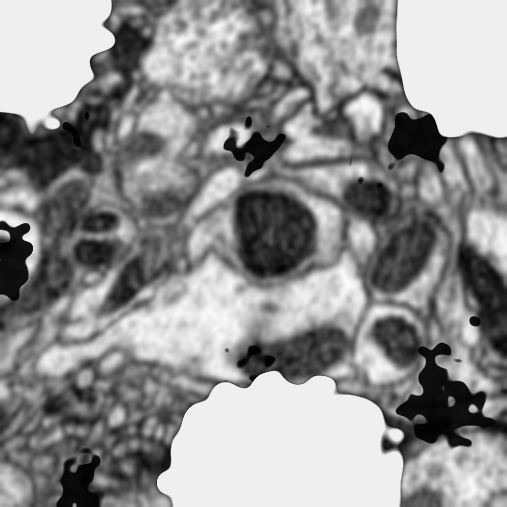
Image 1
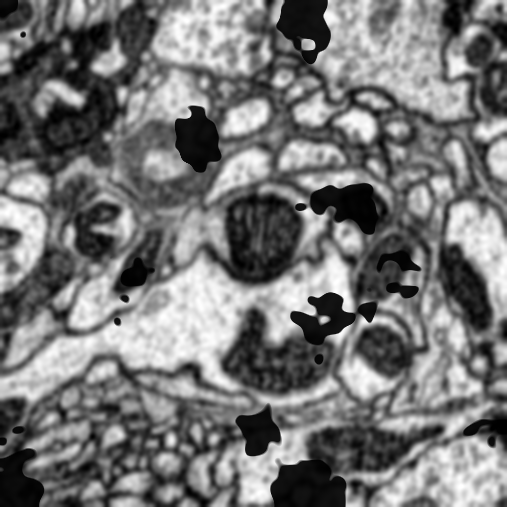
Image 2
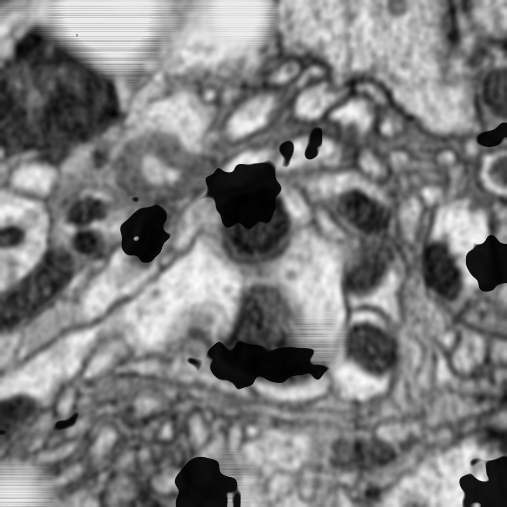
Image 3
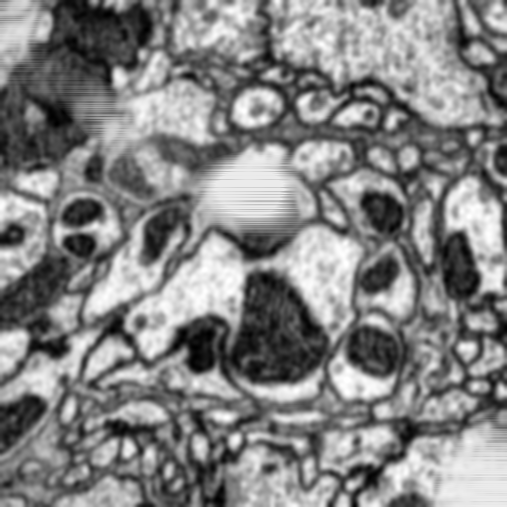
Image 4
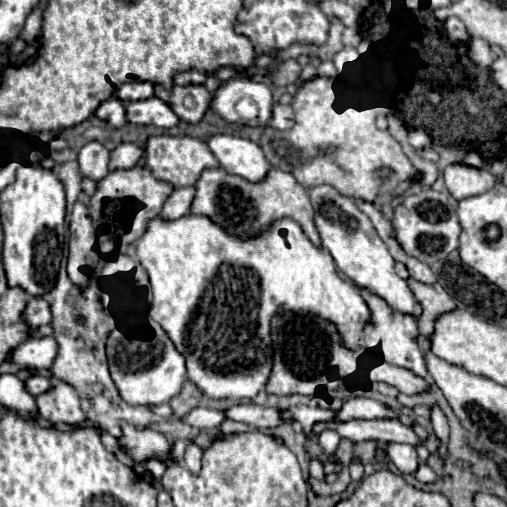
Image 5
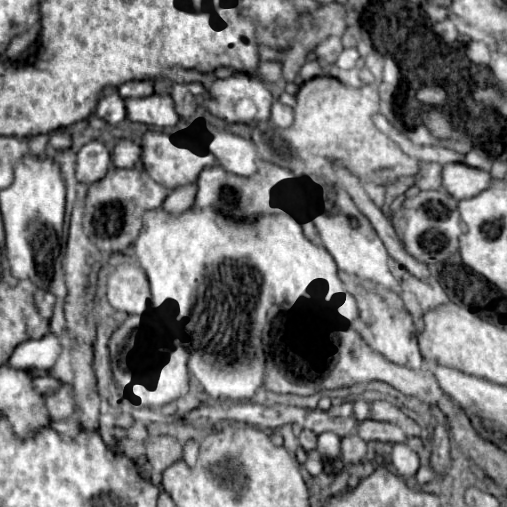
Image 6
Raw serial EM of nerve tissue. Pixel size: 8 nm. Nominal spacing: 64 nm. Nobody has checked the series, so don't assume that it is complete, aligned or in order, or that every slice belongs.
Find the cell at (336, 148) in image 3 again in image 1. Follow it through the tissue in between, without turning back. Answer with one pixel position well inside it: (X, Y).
(303, 147)

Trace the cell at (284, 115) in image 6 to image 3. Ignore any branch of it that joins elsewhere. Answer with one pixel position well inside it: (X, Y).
(213, 138)

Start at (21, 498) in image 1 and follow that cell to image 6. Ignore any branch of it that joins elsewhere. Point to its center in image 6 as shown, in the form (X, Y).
(481, 503)

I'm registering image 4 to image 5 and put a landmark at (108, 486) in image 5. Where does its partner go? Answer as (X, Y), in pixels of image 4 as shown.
(398, 486)

